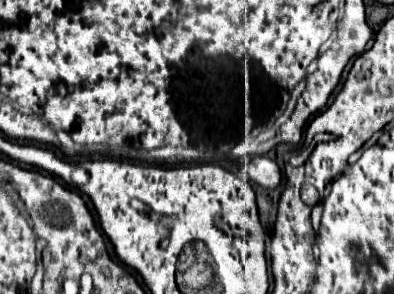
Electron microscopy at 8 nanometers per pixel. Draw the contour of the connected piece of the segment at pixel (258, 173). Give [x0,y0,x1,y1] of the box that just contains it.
[248,157,282,189]

